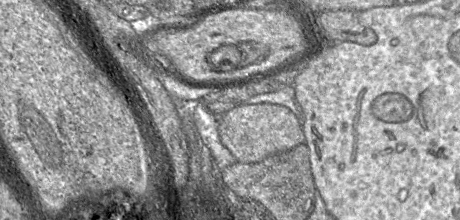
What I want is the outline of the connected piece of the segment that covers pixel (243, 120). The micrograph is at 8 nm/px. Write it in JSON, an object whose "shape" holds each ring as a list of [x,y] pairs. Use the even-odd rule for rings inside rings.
{"shape":[[[271,103],[241,104],[226,112],[220,117],[219,137],[237,162],[241,163],[256,163],[305,142],[296,115],[283,105]]]}

